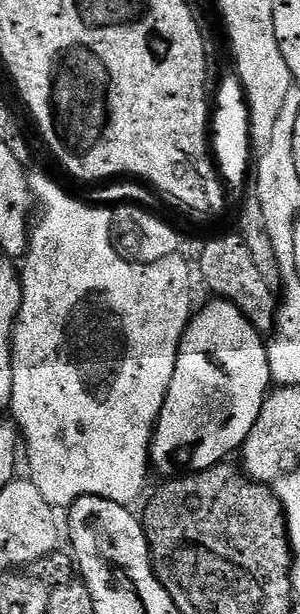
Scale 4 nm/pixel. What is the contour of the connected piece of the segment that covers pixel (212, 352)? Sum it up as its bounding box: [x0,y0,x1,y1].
[150,299,272,479]

